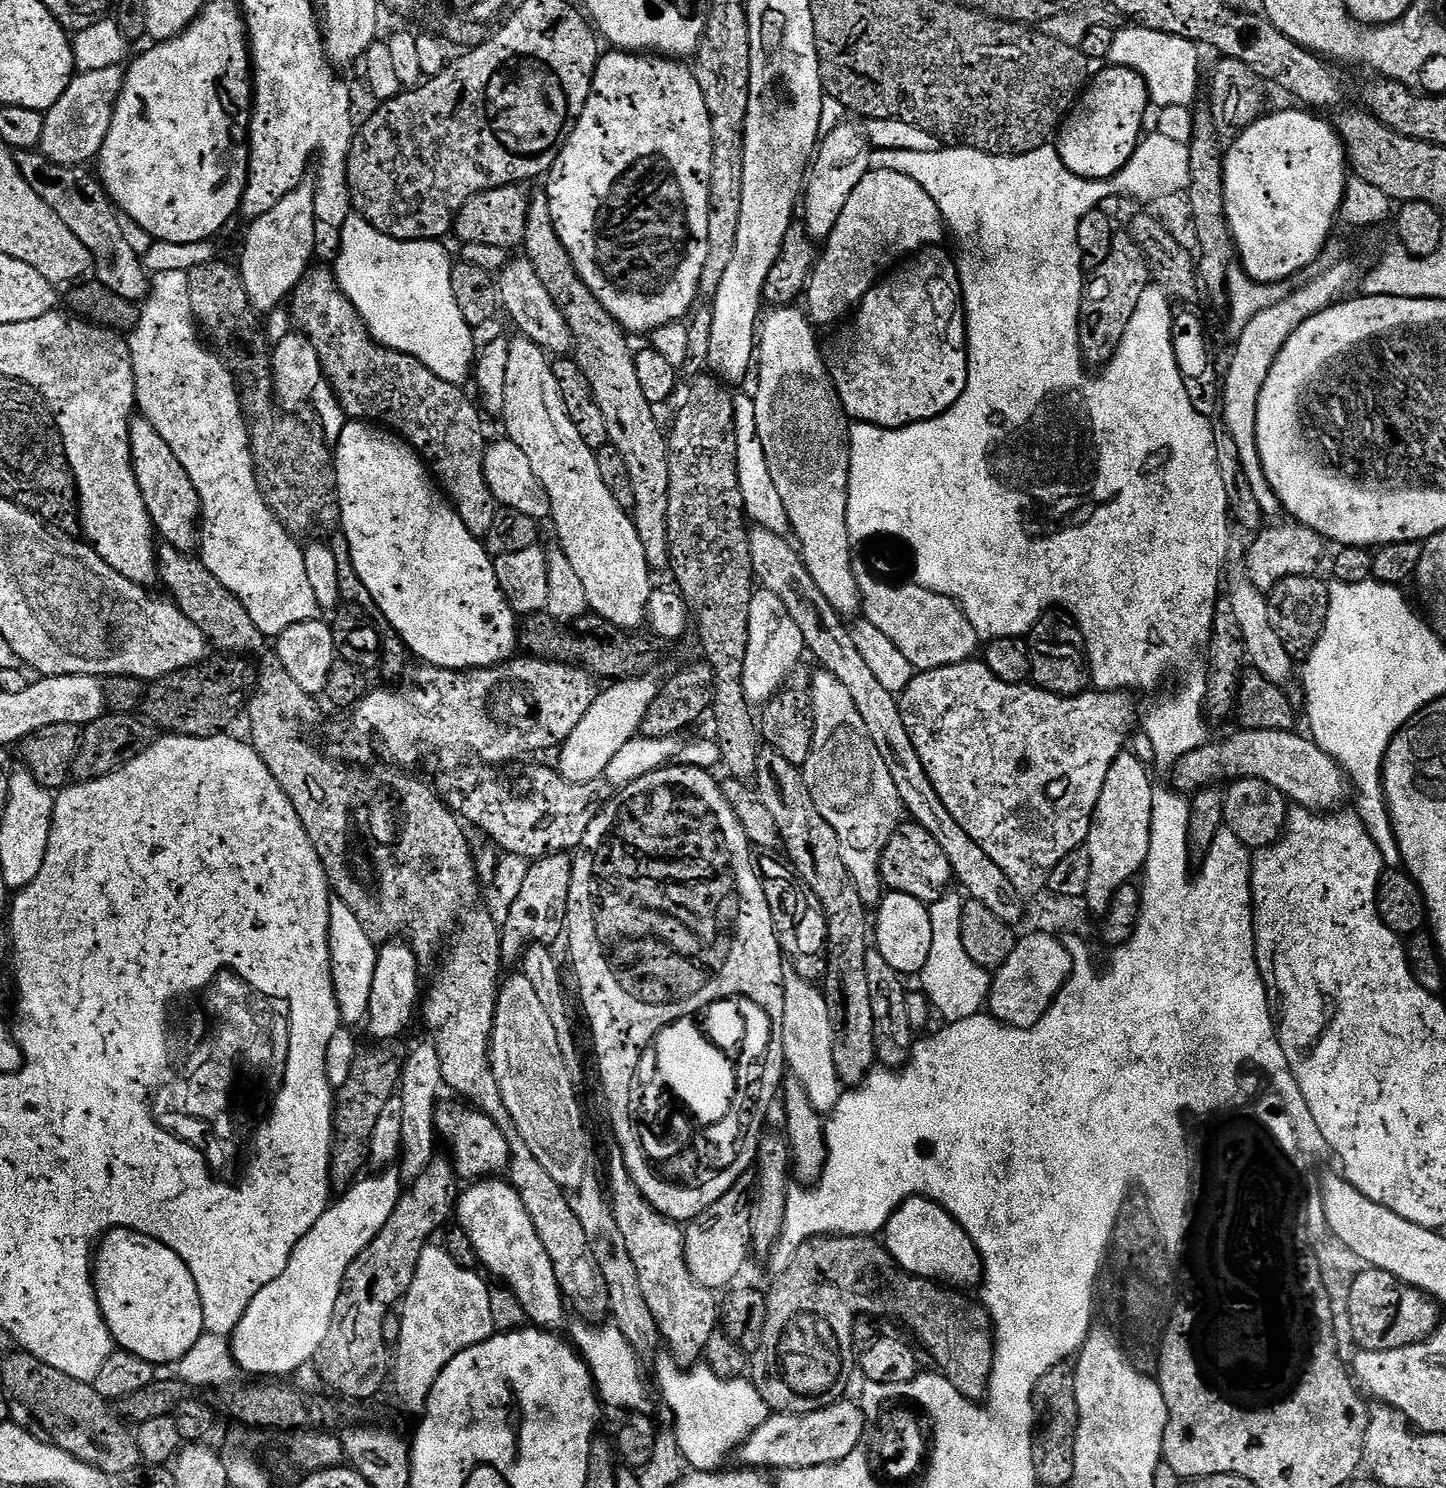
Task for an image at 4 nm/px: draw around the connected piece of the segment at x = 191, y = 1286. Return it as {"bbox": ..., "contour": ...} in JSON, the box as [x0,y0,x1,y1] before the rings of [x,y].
{"bbox":[92,1228,205,1366],"contour":[[[113,1228],[112,1231],[108,1232],[105,1236],[100,1237],[94,1248],[92,1286],[96,1294],[96,1304],[100,1308],[100,1313],[104,1315],[104,1321],[110,1330],[115,1347],[129,1352],[130,1354],[134,1354],[138,1358],[150,1362],[153,1366],[161,1366],[160,1364],[175,1365],[187,1354],[190,1350],[190,1346],[194,1346],[194,1342],[198,1342],[198,1338],[205,1335],[204,1307],[200,1301],[198,1286],[194,1282],[194,1274],[190,1274],[186,1262],[182,1262],[180,1255],[174,1250],[170,1250],[170,1246],[166,1246],[162,1242],[158,1242],[149,1236],[143,1236],[141,1232],[132,1232],[128,1228]]]}

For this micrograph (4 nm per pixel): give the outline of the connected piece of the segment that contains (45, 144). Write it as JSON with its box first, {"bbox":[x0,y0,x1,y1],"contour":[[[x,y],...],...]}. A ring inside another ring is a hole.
{"bbox":[39,64,125,168],"contour":[[[120,64],[106,66],[106,70],[90,70],[73,75],[66,94],[54,102],[54,106],[44,113],[44,125],[40,138],[39,153],[55,164],[79,168],[91,165],[102,150],[102,142],[110,128],[112,115],[116,109],[116,99],[124,85],[125,69]]]}

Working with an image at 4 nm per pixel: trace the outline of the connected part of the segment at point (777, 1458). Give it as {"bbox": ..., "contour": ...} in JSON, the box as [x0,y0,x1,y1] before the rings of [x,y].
{"bbox":[738,1398,865,1470],"contour":[[[840,1398],[835,1403],[828,1404],[824,1408],[816,1409],[810,1413],[796,1415],[794,1413],[782,1413],[769,1415],[758,1426],[758,1430],[743,1444],[739,1445],[738,1457],[741,1465],[751,1466],[756,1470],[767,1469],[767,1464],[775,1470],[786,1468],[817,1468],[823,1464],[837,1464],[842,1458],[846,1458],[855,1450],[860,1441],[864,1439],[865,1418],[859,1403]]]}

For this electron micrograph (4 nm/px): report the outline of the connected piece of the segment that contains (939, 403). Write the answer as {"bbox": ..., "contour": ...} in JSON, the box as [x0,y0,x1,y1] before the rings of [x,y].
{"bbox":[826,246,968,428],"contour":[[[940,246],[921,248],[895,269],[896,280],[881,279],[880,283],[866,294],[866,298],[862,298],[859,308],[854,313],[856,325],[852,328],[852,340],[836,340],[826,348],[828,371],[832,374],[832,381],[836,383],[844,412],[853,421],[877,424],[879,428],[904,428],[908,424],[916,424],[919,420],[932,420],[942,415],[946,410],[950,410],[950,406],[954,406],[954,402],[958,402],[958,398],[962,398],[962,390],[966,390],[968,377],[968,327],[964,321],[964,295],[960,292],[957,261],[951,255],[948,257],[942,249]]]}

